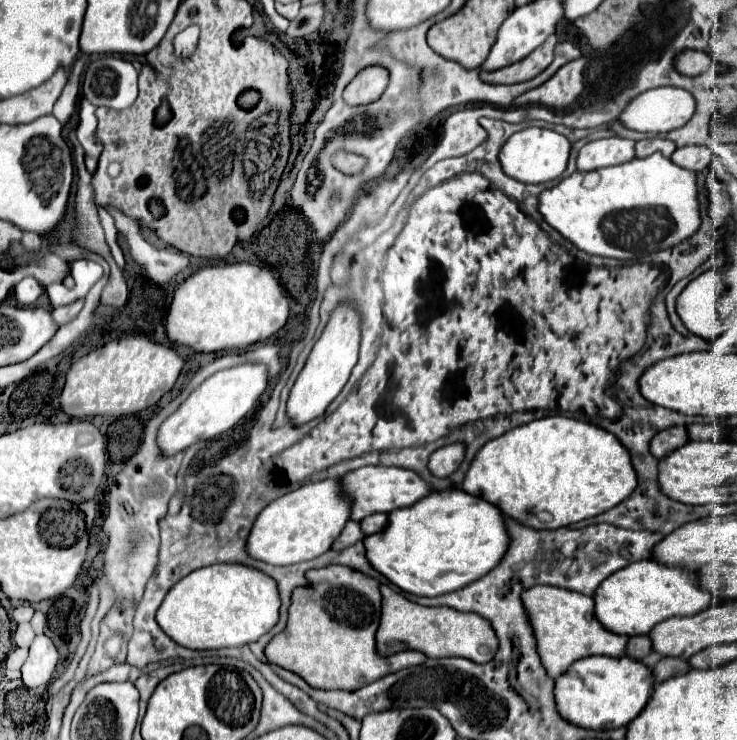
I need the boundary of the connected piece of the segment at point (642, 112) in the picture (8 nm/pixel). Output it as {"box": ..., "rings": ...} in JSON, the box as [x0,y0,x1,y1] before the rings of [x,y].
{"box":[619,87,693,133],"rings":[[[657,87],[657,89],[649,89],[637,97],[633,97],[627,107],[621,111],[619,121],[623,127],[633,129],[633,131],[649,131],[649,133],[667,133],[673,129],[683,127],[691,115],[693,115],[693,99],[689,95],[689,91],[681,89],[681,87]]]}

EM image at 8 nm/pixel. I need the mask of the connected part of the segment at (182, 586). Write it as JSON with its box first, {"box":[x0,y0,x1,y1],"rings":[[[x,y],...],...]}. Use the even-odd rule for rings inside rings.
{"box":[157,565,279,649],"rings":[[[209,565],[177,581],[157,609],[159,627],[181,647],[223,649],[257,641],[279,619],[277,585],[265,573],[245,565]]]}

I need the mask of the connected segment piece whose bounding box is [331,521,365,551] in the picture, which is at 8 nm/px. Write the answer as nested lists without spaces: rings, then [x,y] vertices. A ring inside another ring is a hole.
[[[349,521],[349,523],[343,527],[343,531],[339,533],[339,537],[335,539],[335,543],[331,545],[331,549],[333,549],[333,551],[341,551],[341,549],[345,549],[345,547],[349,547],[349,545],[361,541],[363,537],[365,537],[365,535],[361,535],[359,523]]]

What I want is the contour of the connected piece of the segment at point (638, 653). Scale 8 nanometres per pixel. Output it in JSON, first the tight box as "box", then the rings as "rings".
{"box":[625,635,651,659],"rings":[[[641,635],[641,637],[629,637],[627,647],[625,647],[625,655],[631,655],[633,659],[643,659],[645,655],[649,655],[651,651],[651,641],[649,637]]]}

